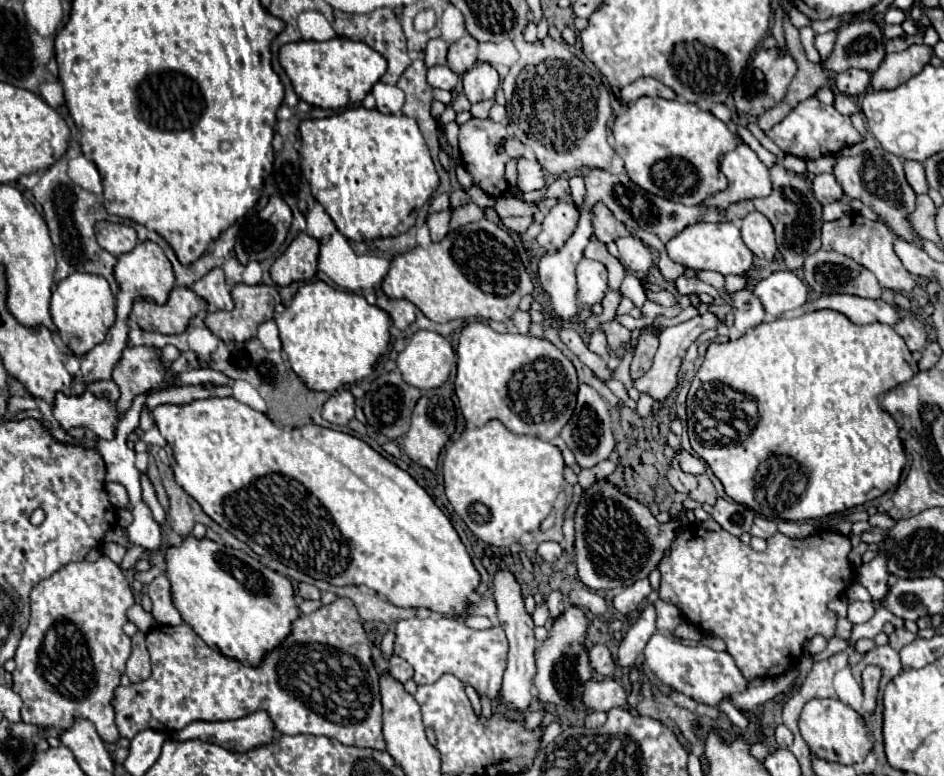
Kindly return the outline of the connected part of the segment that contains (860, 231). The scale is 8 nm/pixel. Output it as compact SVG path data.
M856 214L844 216L834 222L824 222L824 226L822 226L822 248L824 250L836 250L836 252L856 260L858 264L868 268L878 278L880 286L884 286L884 288L890 288L894 292L910 292L916 286L916 280L912 274L908 274L908 270L902 266L902 262L894 254L894 250L892 250L894 238L896 238L894 232L890 228L886 228L884 224L866 220Z

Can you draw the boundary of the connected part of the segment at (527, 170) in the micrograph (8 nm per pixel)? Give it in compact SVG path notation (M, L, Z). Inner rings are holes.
M520 158L518 160L518 188L524 192L544 188L544 170L534 158Z

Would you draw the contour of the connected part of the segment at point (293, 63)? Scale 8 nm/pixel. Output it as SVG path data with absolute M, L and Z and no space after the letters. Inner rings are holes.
M332 38L328 42L300 40L280 48L280 64L292 80L300 100L320 108L344 108L350 102L360 102L386 72L386 58L364 42L348 38Z

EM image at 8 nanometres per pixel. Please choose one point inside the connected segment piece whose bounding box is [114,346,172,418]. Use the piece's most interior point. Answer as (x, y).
(139, 370)

